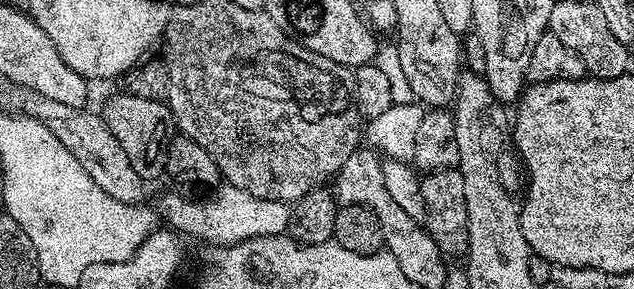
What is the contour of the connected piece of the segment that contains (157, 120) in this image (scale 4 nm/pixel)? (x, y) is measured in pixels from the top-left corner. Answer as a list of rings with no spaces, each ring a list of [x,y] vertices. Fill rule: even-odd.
[[[123,92],[115,93],[105,100],[104,110],[102,109],[106,128],[110,128],[114,140],[122,144],[122,152],[126,152],[134,172],[138,172],[140,178],[151,180],[161,177],[166,143],[170,138],[168,129],[171,131],[174,126],[167,101],[159,102],[146,100],[142,96],[130,96]]]

